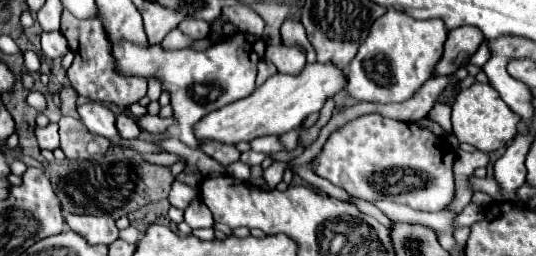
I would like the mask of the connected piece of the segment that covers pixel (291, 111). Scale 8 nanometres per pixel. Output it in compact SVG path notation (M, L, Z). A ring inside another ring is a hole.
M335 63L305 65L299 75L277 73L269 77L261 87L257 87L249 97L205 115L195 125L195 135L199 141L217 139L227 145L235 145L239 141L253 141L261 135L283 135L291 129L297 129L311 113L319 113L325 101L335 97L345 87L345 83L345 71L335 67Z

